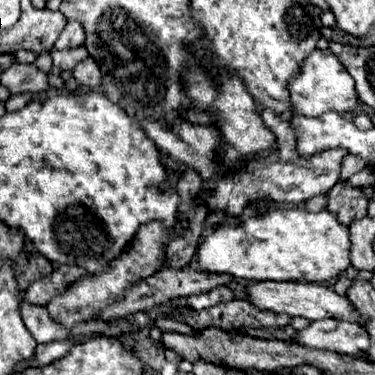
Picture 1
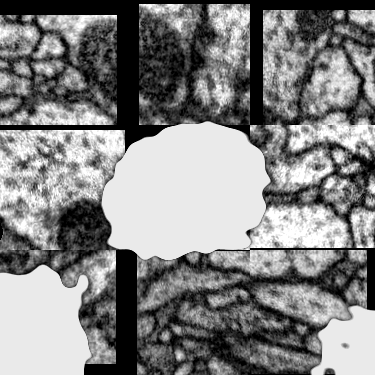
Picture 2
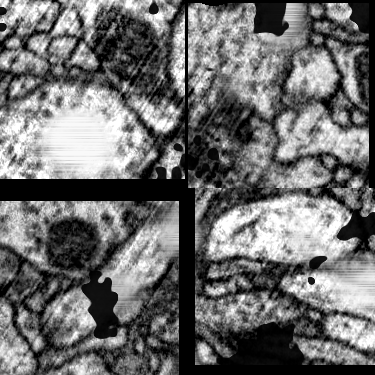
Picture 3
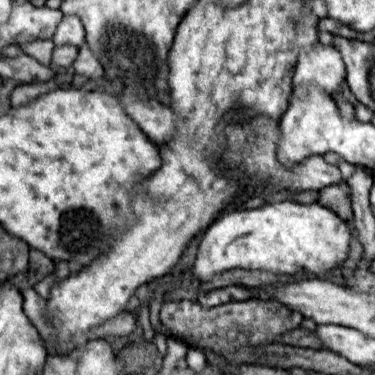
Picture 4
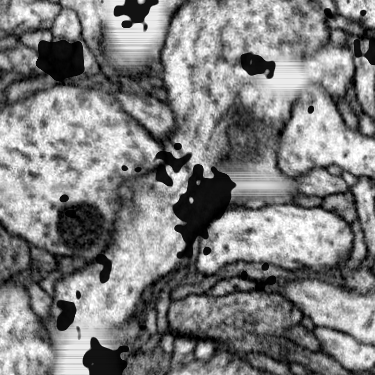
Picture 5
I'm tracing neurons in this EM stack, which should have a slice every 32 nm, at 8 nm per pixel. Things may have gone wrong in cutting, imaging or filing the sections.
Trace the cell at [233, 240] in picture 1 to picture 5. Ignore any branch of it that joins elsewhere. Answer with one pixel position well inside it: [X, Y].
[289, 235]

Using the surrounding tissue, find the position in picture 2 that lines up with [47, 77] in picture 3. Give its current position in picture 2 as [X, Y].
[34, 94]

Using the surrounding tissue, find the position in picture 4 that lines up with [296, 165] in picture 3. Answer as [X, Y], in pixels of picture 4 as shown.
[302, 162]

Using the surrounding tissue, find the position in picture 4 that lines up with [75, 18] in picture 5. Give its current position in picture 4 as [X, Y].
[78, 23]

